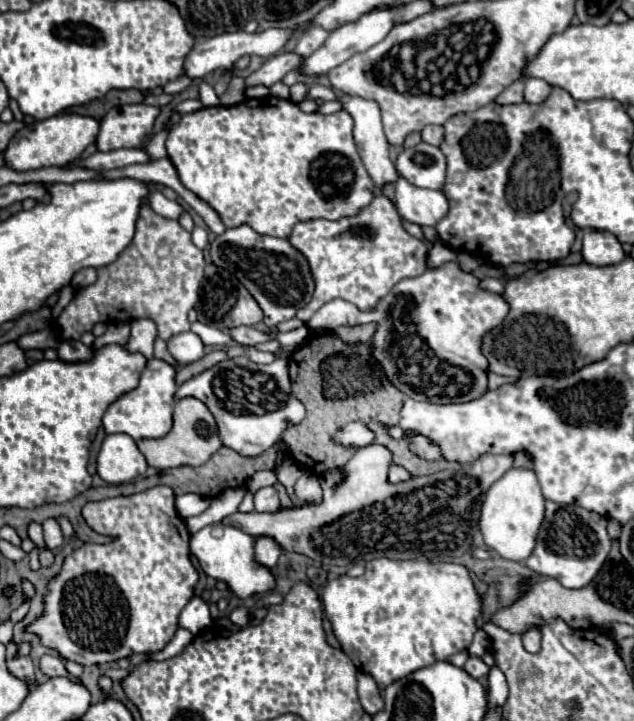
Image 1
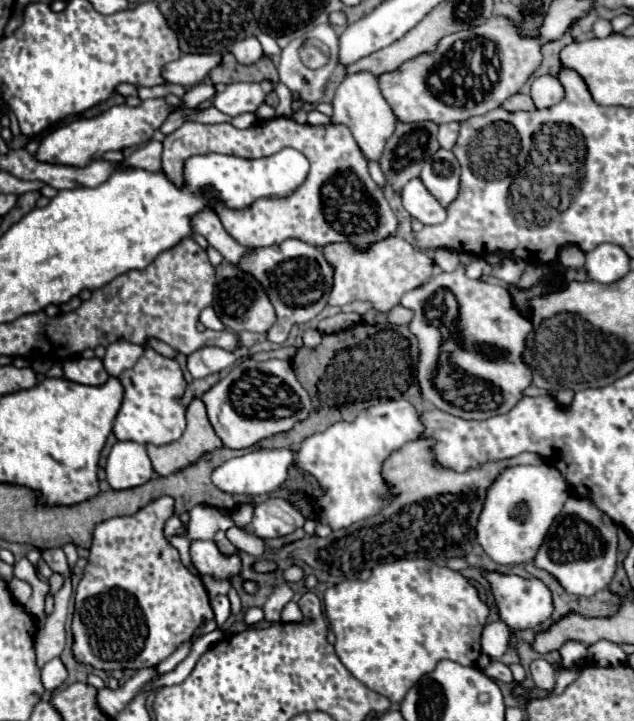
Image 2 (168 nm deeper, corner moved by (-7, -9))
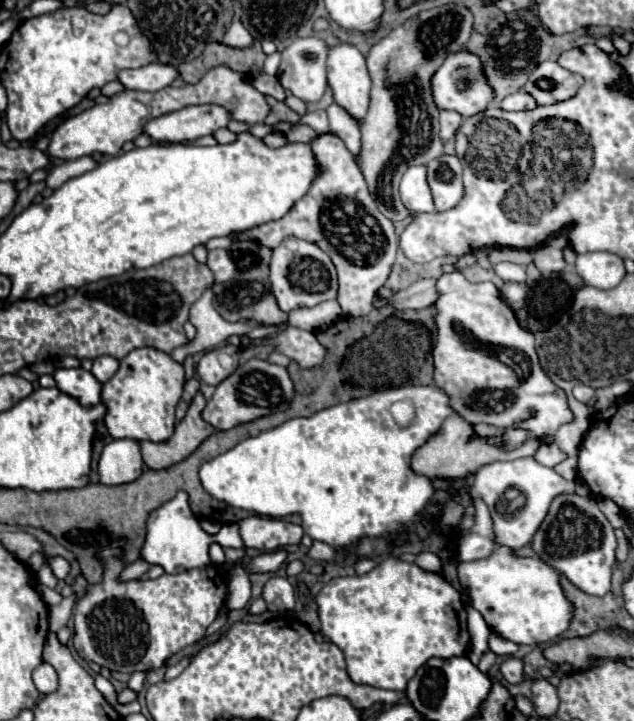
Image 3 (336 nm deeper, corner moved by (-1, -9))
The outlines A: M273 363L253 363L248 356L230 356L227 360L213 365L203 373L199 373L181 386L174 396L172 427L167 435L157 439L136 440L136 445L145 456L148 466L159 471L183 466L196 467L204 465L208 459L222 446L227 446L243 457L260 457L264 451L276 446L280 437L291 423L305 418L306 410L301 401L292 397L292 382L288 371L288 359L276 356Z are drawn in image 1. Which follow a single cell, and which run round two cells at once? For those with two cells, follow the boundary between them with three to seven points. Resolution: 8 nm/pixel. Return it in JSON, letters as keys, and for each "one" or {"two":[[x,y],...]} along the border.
{"A":{"two":[[175,401],[184,396],[200,400],[214,418],[223,445]]}}

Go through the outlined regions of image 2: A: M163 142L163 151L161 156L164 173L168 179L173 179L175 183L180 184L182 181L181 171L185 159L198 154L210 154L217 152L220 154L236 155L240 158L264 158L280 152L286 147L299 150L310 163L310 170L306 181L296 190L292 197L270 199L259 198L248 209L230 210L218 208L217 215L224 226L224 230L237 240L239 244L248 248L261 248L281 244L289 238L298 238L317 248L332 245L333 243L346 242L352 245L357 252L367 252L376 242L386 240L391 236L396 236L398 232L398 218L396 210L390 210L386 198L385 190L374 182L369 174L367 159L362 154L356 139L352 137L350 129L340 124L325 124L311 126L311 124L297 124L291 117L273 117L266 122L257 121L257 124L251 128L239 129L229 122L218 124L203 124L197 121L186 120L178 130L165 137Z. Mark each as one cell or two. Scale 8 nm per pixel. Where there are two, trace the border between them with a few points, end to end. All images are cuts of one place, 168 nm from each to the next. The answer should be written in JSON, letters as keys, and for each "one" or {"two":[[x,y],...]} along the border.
{"A":"one"}

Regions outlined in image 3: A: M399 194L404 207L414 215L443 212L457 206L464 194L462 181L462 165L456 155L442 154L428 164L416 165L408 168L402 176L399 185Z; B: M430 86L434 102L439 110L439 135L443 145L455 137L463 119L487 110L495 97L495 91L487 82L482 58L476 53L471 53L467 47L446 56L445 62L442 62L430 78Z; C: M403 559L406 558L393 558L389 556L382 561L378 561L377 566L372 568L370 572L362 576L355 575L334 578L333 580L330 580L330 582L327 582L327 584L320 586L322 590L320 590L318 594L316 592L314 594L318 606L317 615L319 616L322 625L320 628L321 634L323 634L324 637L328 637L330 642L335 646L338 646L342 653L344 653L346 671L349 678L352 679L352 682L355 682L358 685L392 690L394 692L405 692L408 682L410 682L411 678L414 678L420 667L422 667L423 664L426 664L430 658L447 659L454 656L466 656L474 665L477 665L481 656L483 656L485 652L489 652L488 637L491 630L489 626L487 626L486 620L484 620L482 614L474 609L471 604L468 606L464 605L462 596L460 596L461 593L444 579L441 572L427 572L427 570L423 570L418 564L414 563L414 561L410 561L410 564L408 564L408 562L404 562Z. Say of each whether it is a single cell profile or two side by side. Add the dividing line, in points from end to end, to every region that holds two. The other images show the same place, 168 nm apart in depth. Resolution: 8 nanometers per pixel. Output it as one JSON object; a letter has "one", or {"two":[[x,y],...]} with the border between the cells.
{"A":{"two":[[425,165],[427,186],[436,210]]},"B":{"two":[[439,111],[455,111],[462,119]]},"C":{"two":[[466,606],[466,625],[470,635],[470,649],[469,654],[466,656]]}}

